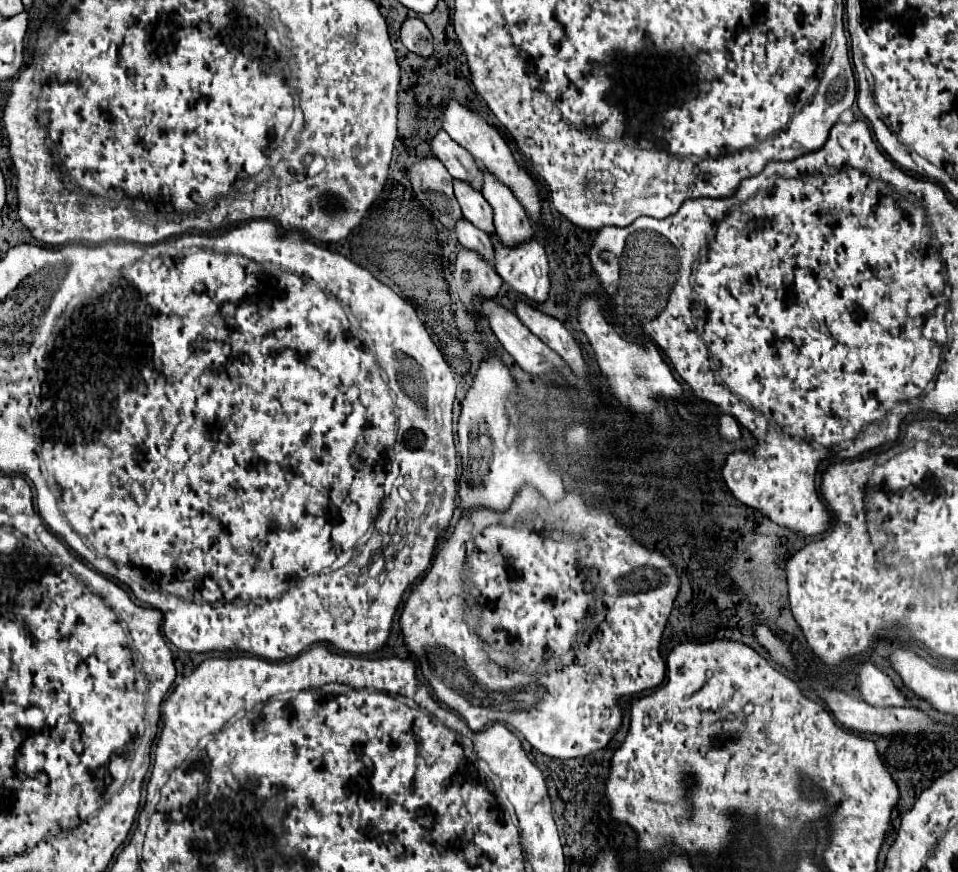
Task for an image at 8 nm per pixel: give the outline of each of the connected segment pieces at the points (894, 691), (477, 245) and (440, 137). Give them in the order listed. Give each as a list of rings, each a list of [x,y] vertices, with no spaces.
[[[864,663],[860,667],[860,691],[862,691],[862,699],[878,709],[910,705],[908,693],[898,689],[894,681],[872,663]]]
[[[458,219],[454,225],[454,235],[458,237],[460,245],[466,249],[474,249],[478,251],[484,259],[494,259],[494,251],[492,251],[492,243],[488,239],[488,235],[484,231],[480,231],[478,227],[474,227],[468,219]]]
[[[440,129],[434,135],[434,139],[430,141],[430,149],[446,165],[446,169],[452,177],[470,183],[474,189],[480,189],[482,173],[480,173],[478,165],[474,163],[474,157],[464,147],[454,143],[444,129]]]

